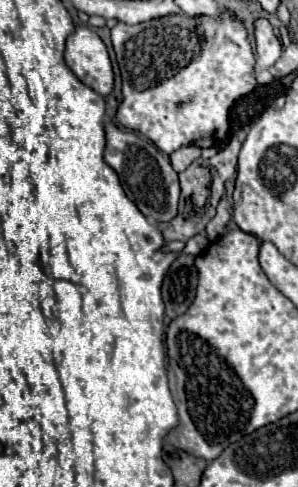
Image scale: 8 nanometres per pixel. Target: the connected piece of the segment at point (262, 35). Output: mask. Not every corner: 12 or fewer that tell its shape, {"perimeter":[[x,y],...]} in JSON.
{"perimeter":[[256,20],[254,76],[280,58],[280,40],[268,20]]}

